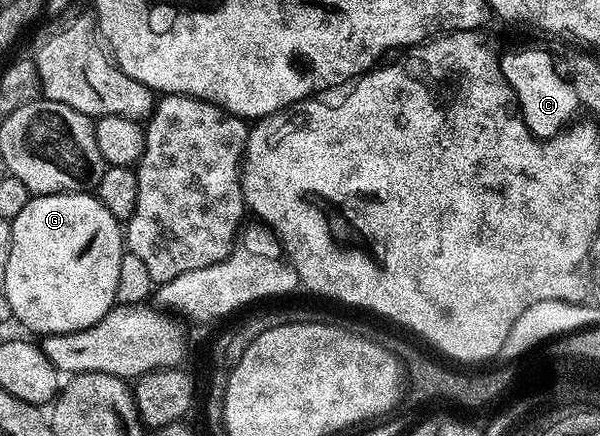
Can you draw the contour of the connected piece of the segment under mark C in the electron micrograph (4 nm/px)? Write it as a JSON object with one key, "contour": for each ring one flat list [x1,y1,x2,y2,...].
{"contour":[[522,46,503,51,500,67,515,93,520,117,536,138,555,138,581,111,579,96,567,77,560,76,551,54,538,46]]}

